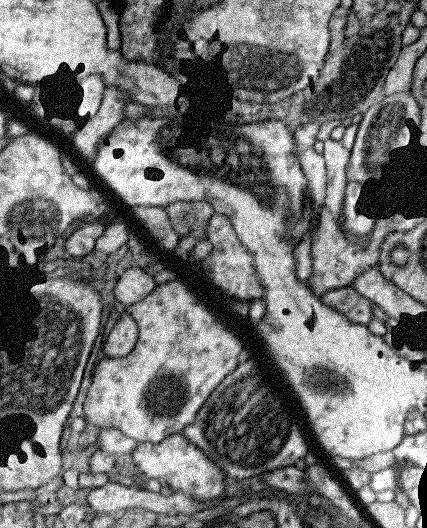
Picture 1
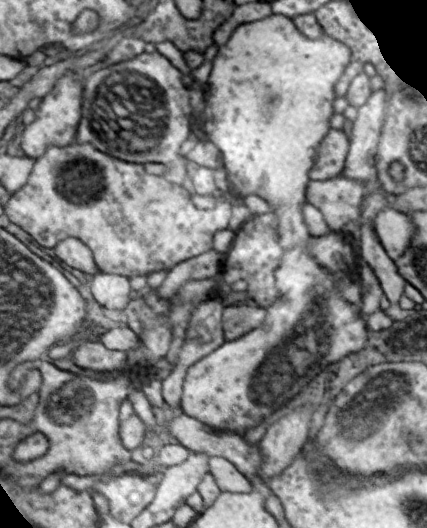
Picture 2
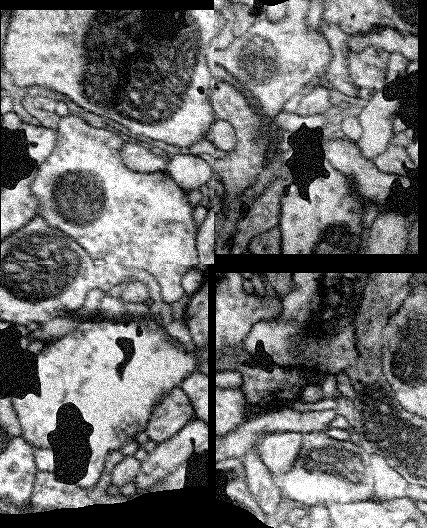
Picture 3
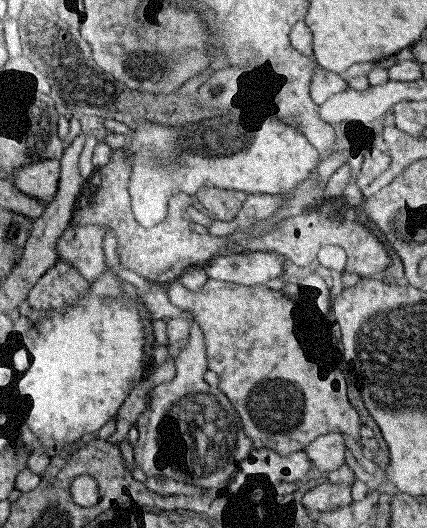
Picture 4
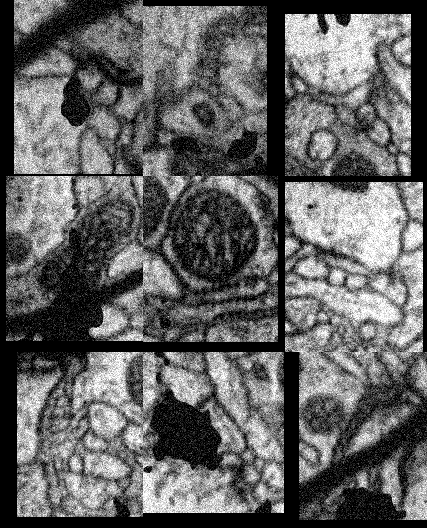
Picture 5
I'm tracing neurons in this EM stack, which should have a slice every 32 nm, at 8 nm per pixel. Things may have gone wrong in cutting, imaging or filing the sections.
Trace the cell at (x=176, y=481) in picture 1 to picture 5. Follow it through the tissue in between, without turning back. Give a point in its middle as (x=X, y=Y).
(x=149, y=272)

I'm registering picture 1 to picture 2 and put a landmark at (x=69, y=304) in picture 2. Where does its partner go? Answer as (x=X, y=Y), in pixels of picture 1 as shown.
(x=89, y=298)

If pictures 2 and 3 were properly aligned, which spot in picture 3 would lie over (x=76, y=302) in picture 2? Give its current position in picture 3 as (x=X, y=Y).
(x=181, y=135)

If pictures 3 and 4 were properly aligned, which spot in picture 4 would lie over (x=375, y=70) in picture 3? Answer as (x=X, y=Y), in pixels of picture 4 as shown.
(x=411, y=111)

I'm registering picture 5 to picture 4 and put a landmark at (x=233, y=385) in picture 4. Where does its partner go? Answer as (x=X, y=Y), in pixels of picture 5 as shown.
(x=176, y=181)

